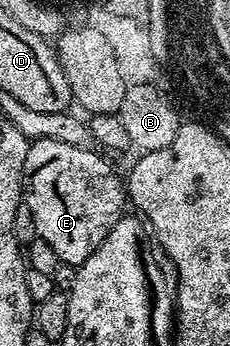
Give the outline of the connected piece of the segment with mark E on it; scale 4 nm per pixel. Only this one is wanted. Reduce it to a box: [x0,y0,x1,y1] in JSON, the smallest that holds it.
[22,139,126,267]

